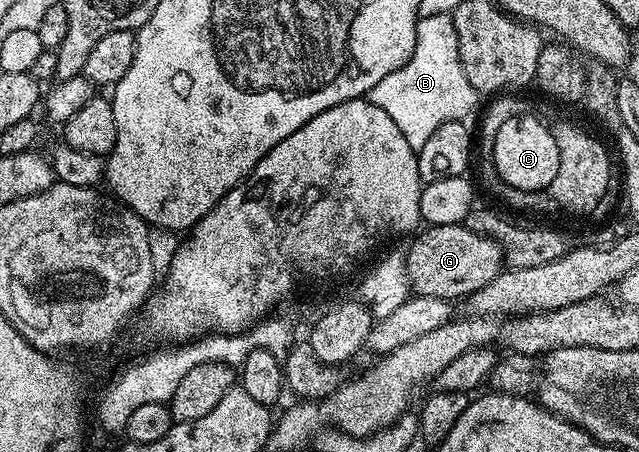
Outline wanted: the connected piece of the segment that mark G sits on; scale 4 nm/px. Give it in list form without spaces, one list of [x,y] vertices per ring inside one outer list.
[[[463,222],[427,226],[415,238],[411,249],[406,249],[405,263],[407,280],[411,284],[412,293],[416,296],[455,302],[458,301],[458,296],[472,296],[474,292],[481,290],[481,286],[493,282],[493,278],[497,278],[497,274],[505,267],[503,249],[497,241],[482,236],[480,232],[469,230]]]

